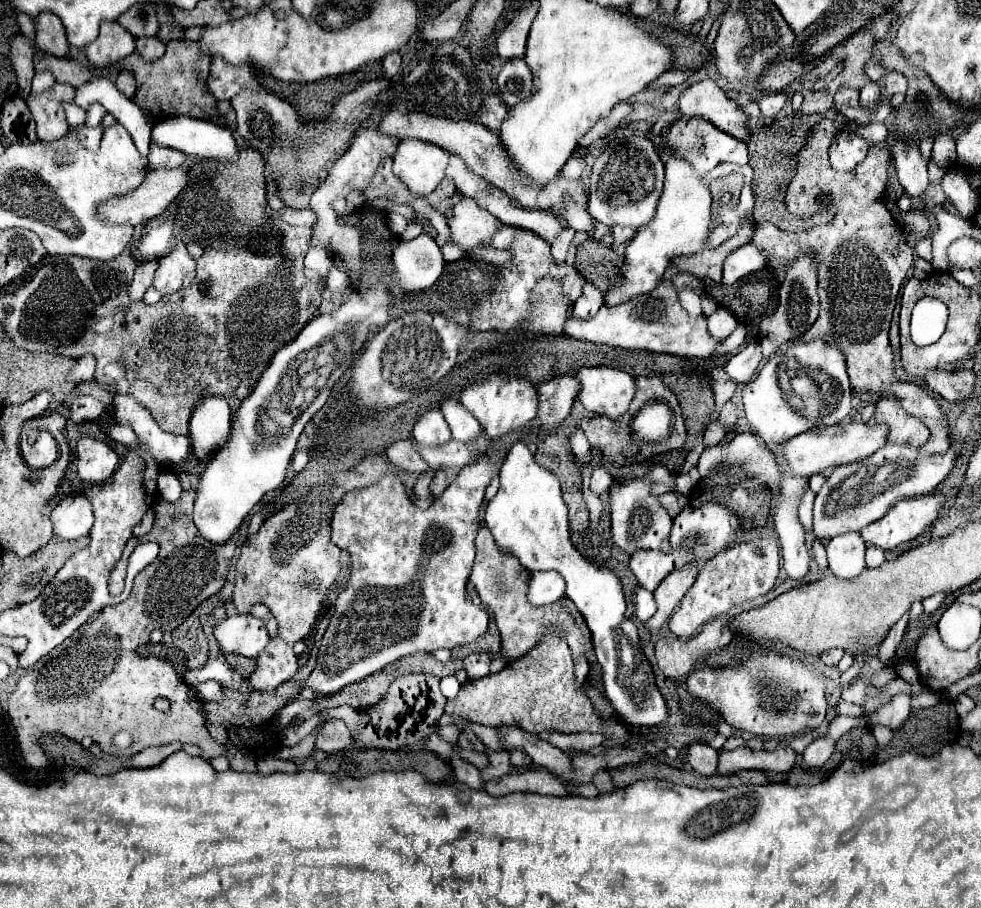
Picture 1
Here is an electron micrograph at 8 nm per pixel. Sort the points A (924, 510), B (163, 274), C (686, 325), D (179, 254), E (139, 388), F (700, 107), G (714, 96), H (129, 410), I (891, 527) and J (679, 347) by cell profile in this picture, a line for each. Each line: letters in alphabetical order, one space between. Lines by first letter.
A I
B D
C J
E
F G
H

